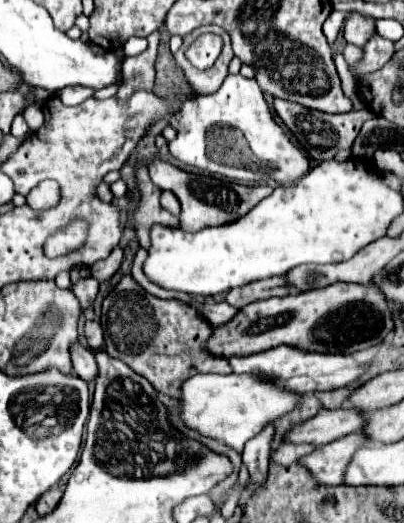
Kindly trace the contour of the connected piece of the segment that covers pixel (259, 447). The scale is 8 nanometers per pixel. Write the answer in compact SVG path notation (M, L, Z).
M266 424L264 430L254 436L250 442L246 442L242 460L250 470L250 476L254 478L254 488L258 490L266 482L268 474L268 456L270 456L270 444L274 438L274 424Z

